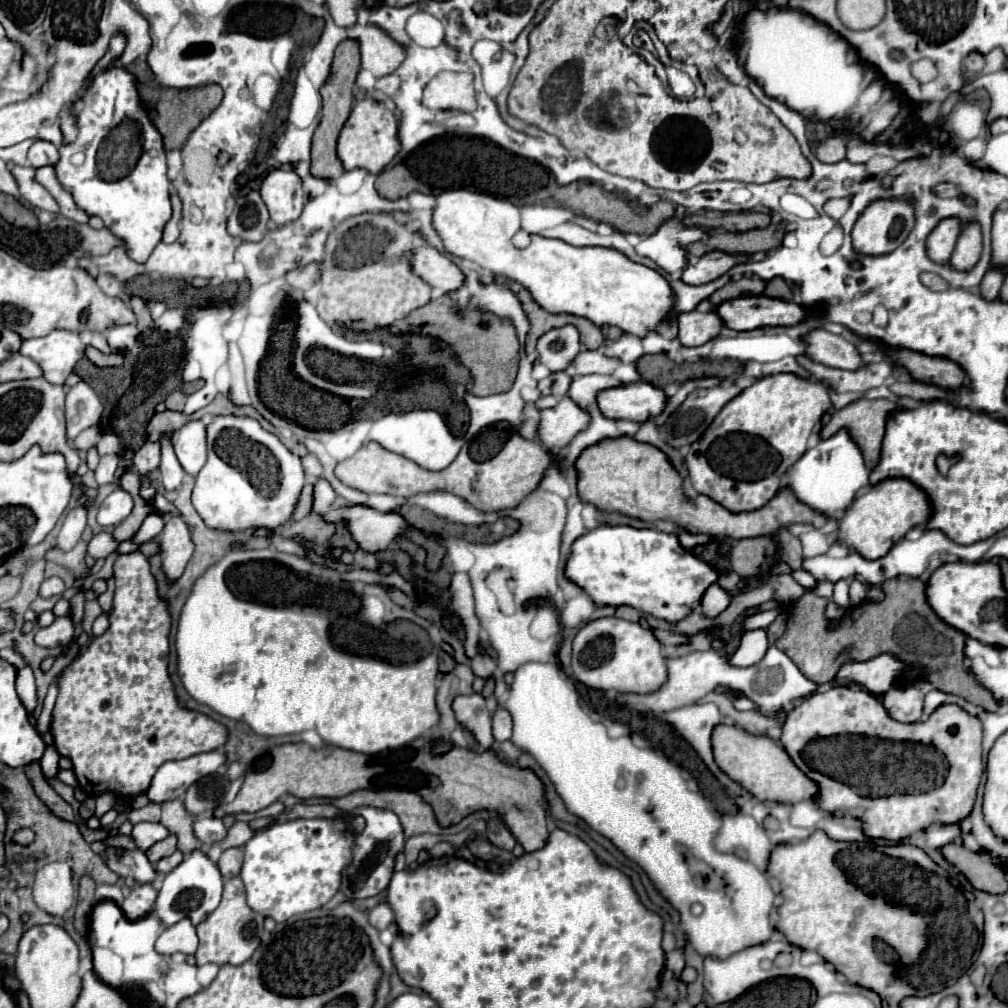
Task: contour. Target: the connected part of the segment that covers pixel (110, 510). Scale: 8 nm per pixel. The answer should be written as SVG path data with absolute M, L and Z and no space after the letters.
M117 488L103 500L97 514L97 522L101 526L117 526L131 514L131 510L133 510L131 494L125 492L123 488Z

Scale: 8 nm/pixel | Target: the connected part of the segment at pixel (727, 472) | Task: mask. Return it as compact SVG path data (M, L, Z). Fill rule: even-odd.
M773 374L755 380L749 388L735 396L731 404L725 404L711 422L711 428L707 428L707 432L695 444L691 444L685 464L695 490L735 514L765 506L781 488L787 468L795 464L795 460L799 460L799 456L803 456L807 450L813 428L829 408L829 388L819 380L805 380L795 374Z

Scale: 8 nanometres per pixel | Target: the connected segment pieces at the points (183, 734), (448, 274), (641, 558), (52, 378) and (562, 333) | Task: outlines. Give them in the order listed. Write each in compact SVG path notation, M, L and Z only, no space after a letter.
M141 552L121 554L115 562L115 598L109 624L107 632L95 638L83 654L59 672L59 694L51 714L51 734L57 752L71 760L75 778L87 794L99 796L111 792L117 798L135 798L149 790L151 778L161 764L221 748L227 740L227 728L205 714L179 706L175 698L167 672L171 616L167 604L157 596L155 578Z
M431 246L413 248L409 262L411 262L411 272L433 288L449 292L463 284L463 274L459 272L459 268L455 268L455 264L447 256L443 256Z
M603 524L573 542L565 576L597 606L633 606L673 624L701 602L705 590L717 582L719 570L681 548L675 534Z
M53 330L43 338L23 340L19 354L35 360L51 384L63 384L75 364L85 356L85 342L79 332Z
M575 326L553 328L537 340L539 362L551 372L565 370L575 358L575 352L579 352L581 348L583 346L579 344L579 332Z

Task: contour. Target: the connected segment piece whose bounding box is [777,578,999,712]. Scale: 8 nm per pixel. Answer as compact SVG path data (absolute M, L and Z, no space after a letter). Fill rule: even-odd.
M919 578L889 580L883 586L883 602L863 602L847 610L843 622L829 626L825 616L827 600L815 592L803 592L787 608L787 630L777 640L777 648L783 650L815 684L835 684L837 672L847 662L865 662L879 654L893 654L905 664L897 674L897 682L915 684L917 678L931 682L937 690L965 698L971 704L981 706L987 712L997 712L997 702L983 688L967 668L963 668L963 632L945 624L925 600L925 584Z

